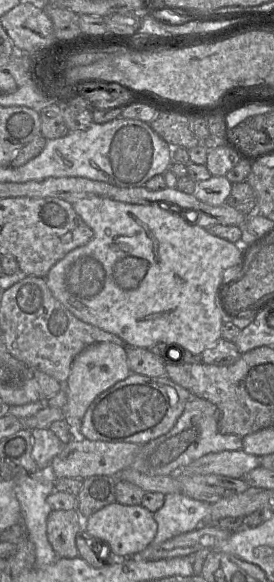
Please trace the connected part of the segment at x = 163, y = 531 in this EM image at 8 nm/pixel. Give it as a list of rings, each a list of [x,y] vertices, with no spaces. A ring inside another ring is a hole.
[[[182,493],[166,494],[163,506],[153,513],[157,532],[150,545],[159,545],[175,536],[197,529],[207,519],[211,505]]]

